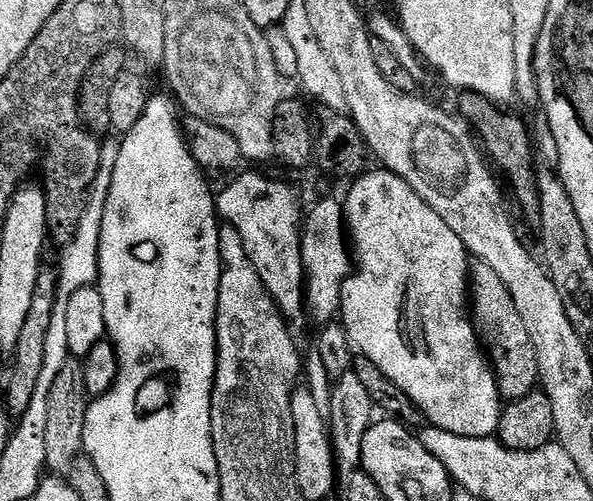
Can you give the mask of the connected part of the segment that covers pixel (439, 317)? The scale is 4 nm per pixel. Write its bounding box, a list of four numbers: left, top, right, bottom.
[339,170,502,437]

